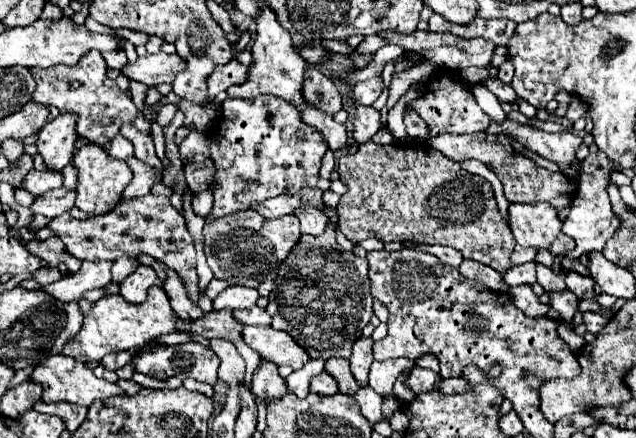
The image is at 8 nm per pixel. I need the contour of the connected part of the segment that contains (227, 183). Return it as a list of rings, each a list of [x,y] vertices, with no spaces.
[[[228,97],[222,103],[222,117],[210,139],[210,159],[216,165],[216,175],[212,181],[214,209],[206,217],[206,223],[212,217],[248,209],[252,201],[264,201],[284,193],[292,195],[302,187],[316,187],[320,159],[326,151],[324,137],[316,129],[308,129],[288,101],[280,101],[280,97]]]

